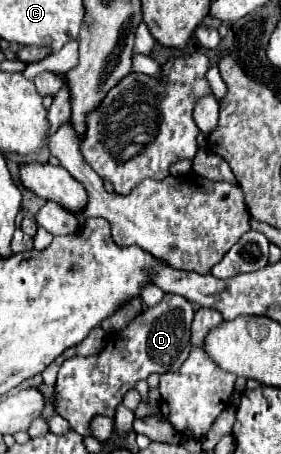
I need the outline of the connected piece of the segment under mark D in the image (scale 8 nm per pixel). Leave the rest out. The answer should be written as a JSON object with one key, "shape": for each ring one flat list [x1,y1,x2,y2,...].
{"shape":[[165,294,163,300,141,312,119,330,113,338,109,336,105,348,93,356,67,358,57,374,51,404,59,416,81,436,91,436,89,424,95,416,113,416,115,408,123,402,123,396,137,386,139,380,147,380,151,374,165,374,181,368,191,352,189,332,195,306,183,296]]}

